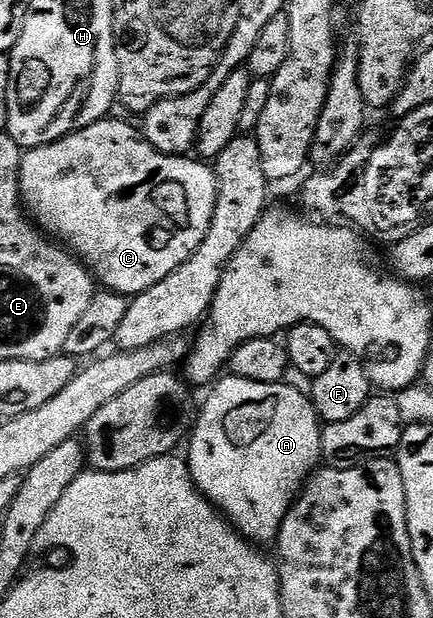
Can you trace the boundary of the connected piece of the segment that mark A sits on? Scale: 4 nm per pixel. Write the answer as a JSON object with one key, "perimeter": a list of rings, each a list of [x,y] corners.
{"perimeter":[[[232,377],[222,378],[220,381],[212,384],[209,396],[205,399],[205,404],[200,404],[199,414],[196,416],[193,429],[187,439],[187,462],[189,472],[193,478],[193,483],[202,493],[208,497],[213,506],[233,524],[236,530],[241,532],[244,539],[248,539],[254,545],[265,545],[261,543],[272,544],[277,538],[279,529],[287,517],[287,513],[293,507],[293,502],[301,493],[301,488],[305,486],[310,475],[318,470],[322,462],[321,457],[321,428],[323,426],[320,419],[317,418],[317,411],[313,408],[313,400],[304,391],[296,391],[288,383],[260,383],[259,381],[243,381]]]}

